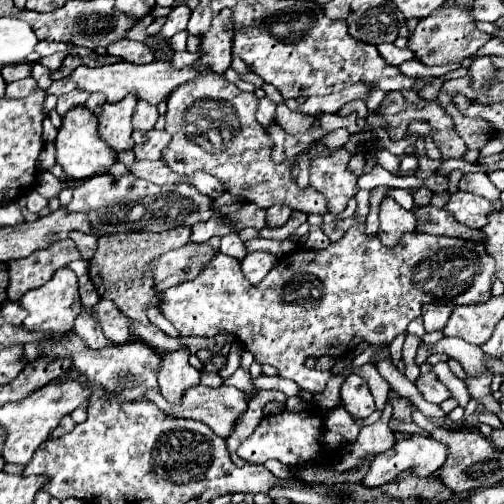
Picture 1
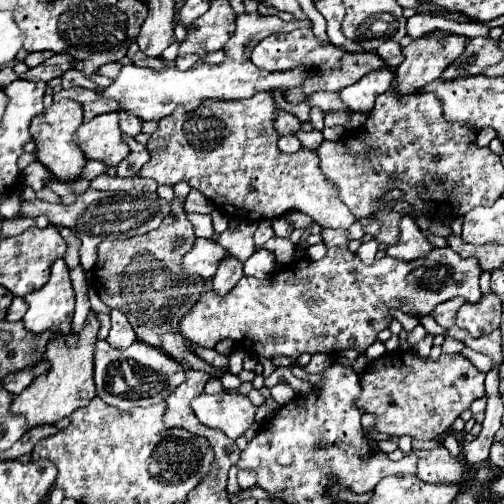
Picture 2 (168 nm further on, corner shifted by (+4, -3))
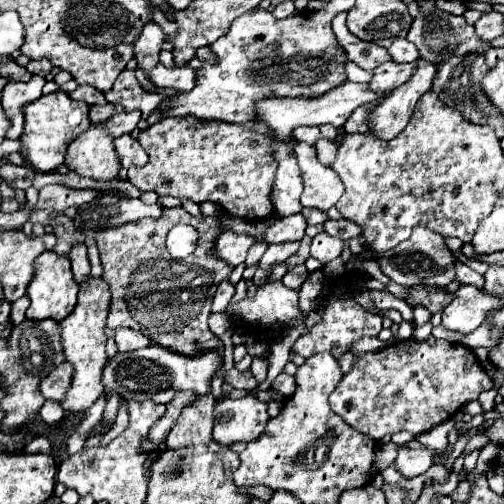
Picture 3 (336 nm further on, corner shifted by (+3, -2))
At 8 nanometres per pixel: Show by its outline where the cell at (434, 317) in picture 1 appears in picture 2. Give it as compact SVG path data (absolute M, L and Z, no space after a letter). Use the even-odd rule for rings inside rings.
M455 297L455 299L449 299L445 303L441 303L435 311L433 311L433 319L443 327L443 329L449 329L451 325L455 325L455 315L459 311L459 307L465 303L465 299L461 297Z

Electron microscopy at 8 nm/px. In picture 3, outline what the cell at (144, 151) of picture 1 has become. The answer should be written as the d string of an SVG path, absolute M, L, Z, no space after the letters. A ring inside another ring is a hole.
M122 134L120 138L114 140L114 146L120 156L120 164L124 168L130 168L130 166L140 168L148 162L148 154L144 152L144 148L138 144L138 140L132 134Z

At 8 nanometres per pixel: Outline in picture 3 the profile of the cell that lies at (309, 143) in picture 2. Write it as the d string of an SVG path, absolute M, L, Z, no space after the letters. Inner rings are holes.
M320 140L320 142L316 142L316 150L318 150L318 160L324 166L330 166L334 160L334 154L336 154L336 144L328 142L328 140Z

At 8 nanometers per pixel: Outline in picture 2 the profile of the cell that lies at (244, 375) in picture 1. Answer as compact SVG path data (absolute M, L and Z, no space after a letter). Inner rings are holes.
M237 349L237 351L233 351L229 355L229 371L233 375L237 375L239 371L243 371L243 357L245 357L245 351L241 351L241 349Z

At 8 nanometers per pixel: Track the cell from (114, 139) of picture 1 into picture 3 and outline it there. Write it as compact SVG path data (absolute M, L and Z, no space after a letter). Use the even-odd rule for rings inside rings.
M106 122L90 124L66 152L66 166L80 176L94 180L112 180L118 176L120 158L116 156L114 138L104 130Z

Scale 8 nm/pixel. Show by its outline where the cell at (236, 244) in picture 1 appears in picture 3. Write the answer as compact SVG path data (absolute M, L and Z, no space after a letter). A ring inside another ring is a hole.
M230 280L220 282L220 286L214 294L214 300L212 300L212 312L224 312L226 306L230 304L232 296L234 296L234 284Z

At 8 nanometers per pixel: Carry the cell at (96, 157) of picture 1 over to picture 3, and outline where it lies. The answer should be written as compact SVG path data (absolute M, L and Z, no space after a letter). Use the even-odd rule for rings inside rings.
M52 92L48 96L38 98L24 106L24 132L22 132L22 154L30 162L36 172L54 172L58 166L64 164L68 144L86 128L90 126L88 120L88 104L72 100L66 92Z

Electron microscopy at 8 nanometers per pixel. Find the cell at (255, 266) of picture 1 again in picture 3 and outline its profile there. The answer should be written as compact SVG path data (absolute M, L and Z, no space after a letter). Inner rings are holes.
M299 241L270 244L268 250L264 252L264 256L260 258L258 268L260 268L260 270L270 270L274 264L288 260L288 258L298 250L298 246L300 246Z

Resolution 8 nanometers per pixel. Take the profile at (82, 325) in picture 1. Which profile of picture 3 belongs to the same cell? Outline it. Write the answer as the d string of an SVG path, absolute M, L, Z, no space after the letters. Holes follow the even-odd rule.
M76 244L70 252L70 262L72 262L72 272L74 272L74 280L78 284L84 284L90 280L90 264L88 264L88 256L86 256L86 246L84 244Z

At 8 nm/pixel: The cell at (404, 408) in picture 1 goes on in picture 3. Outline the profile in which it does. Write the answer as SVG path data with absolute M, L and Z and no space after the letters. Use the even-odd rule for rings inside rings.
M410 338L398 344L390 344L378 352L358 354L354 368L344 374L338 388L330 394L329 404L336 414L350 422L356 430L374 440L380 440L382 436L400 430L408 430L412 434L428 432L434 426L450 420L466 402L476 400L482 390L490 390L492 386L492 378L486 374L470 348L460 344L450 346L450 342L446 340L436 340L436 344L430 346L428 342L416 342L414 338Z

